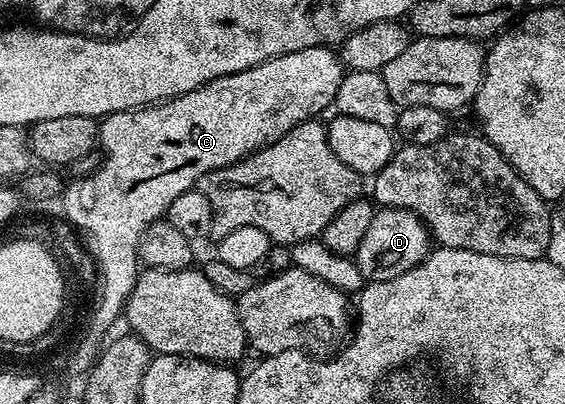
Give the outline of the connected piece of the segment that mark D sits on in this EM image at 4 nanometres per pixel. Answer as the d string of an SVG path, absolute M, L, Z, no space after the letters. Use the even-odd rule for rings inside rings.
M381 209L374 214L363 241L359 241L355 262L365 281L378 283L391 277L399 277L399 273L407 273L407 269L419 265L430 250L429 228L418 215L410 211Z

